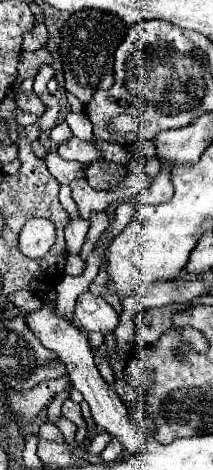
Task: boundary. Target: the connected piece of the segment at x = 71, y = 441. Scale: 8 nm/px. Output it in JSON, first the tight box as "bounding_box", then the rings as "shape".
{"bounding_box":[55,417,78,448],"shape":[[[60,417],[60,420],[58,420],[55,425],[63,433],[66,443],[72,446],[72,448],[78,448],[75,441],[75,433],[77,430],[77,426],[75,424],[64,417]]]}

